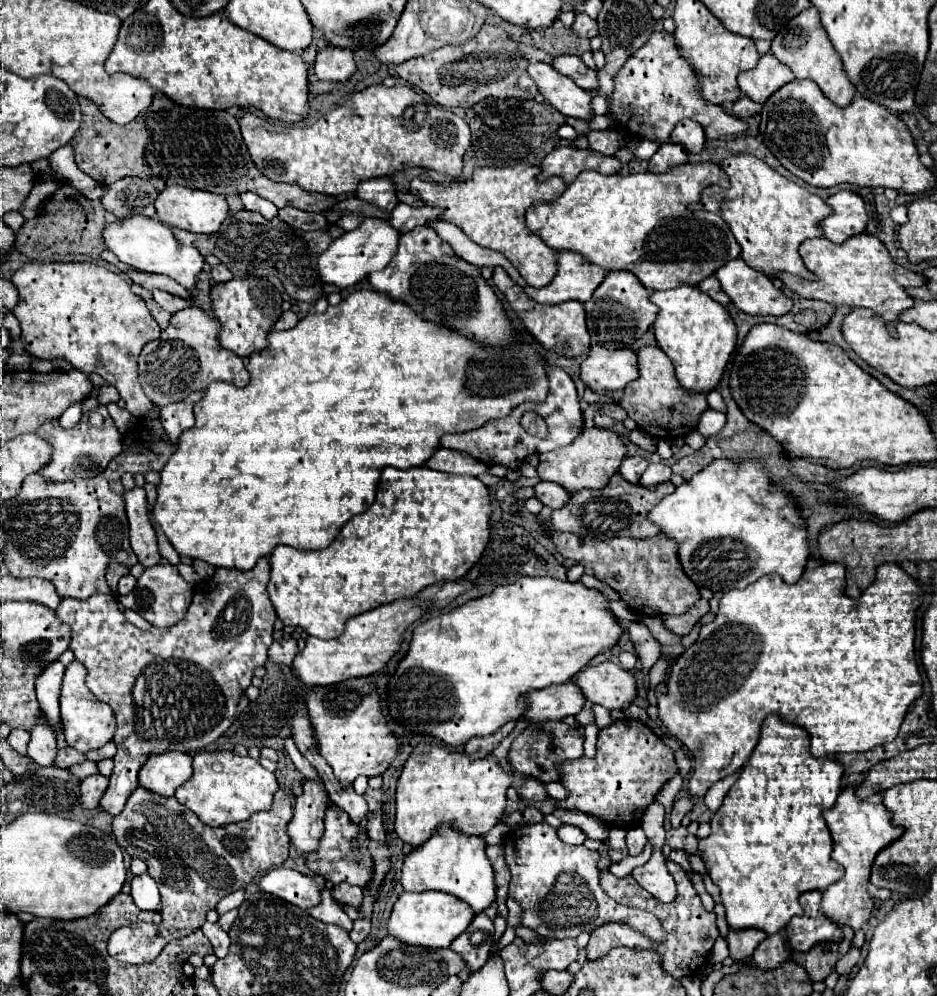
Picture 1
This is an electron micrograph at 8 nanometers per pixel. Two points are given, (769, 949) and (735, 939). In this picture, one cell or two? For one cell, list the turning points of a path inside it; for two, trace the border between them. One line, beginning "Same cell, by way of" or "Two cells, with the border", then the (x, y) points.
Two cells, with the border (752, 957), (753, 953), (755, 952), (755, 949), (757, 949), (757, 947), (768, 937), (768, 935)

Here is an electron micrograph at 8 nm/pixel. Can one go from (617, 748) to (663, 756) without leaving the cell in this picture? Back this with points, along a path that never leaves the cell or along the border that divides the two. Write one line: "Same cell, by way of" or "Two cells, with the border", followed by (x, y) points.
Same cell, by way of (645, 768), (653, 761)

